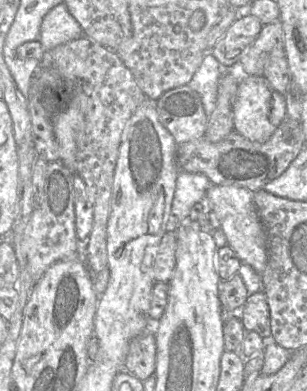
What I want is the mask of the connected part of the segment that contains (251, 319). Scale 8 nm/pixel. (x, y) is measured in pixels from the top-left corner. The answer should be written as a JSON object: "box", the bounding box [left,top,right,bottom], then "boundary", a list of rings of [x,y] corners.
{"box":[238,291,271,338],"boundary":[[[263,291],[249,295],[238,316],[246,331],[254,331],[262,338],[271,336],[270,310]]]}

